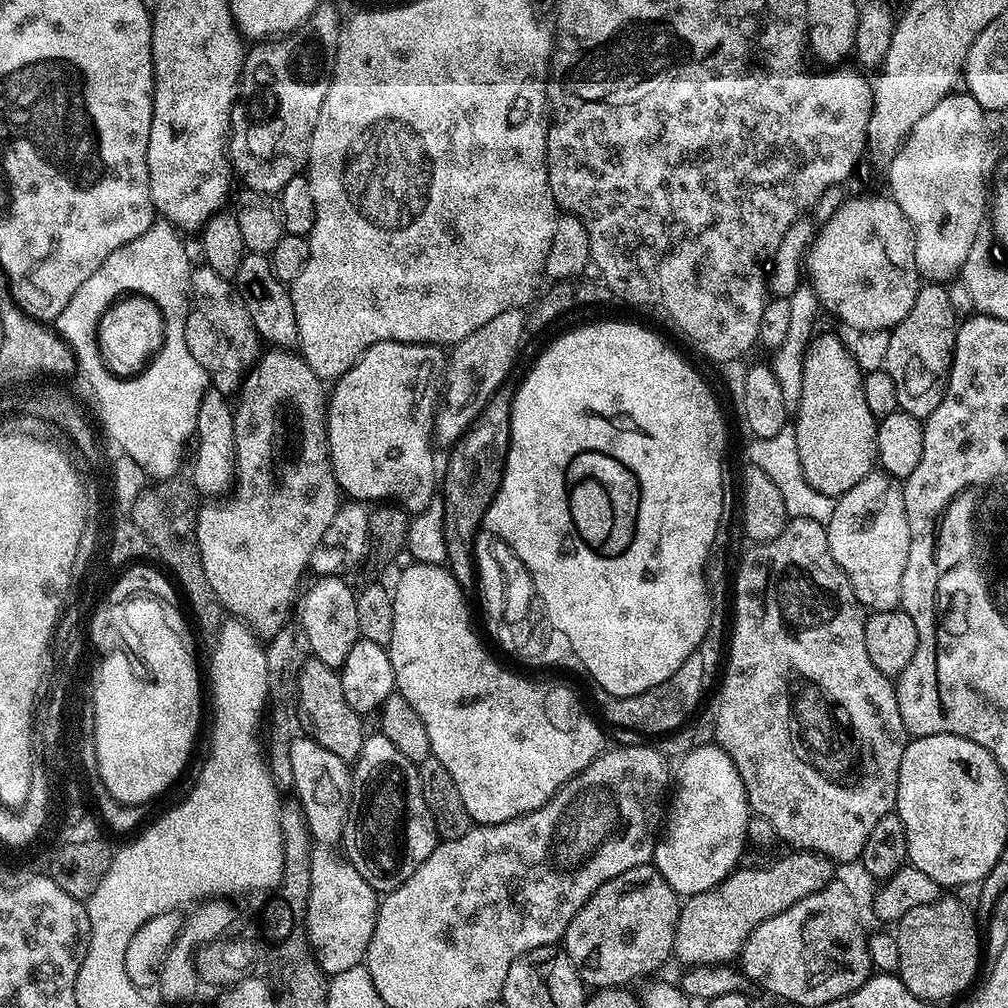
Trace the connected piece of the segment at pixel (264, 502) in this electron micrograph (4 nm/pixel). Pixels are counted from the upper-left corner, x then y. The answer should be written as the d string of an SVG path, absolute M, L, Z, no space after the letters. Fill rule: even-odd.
M268 350L260 356L259 360L256 361L256 365L247 376L243 379L242 387L238 392L238 399L240 398L240 405L237 403L235 405L234 411L236 417L234 418L234 438L236 439L236 481L234 484L234 493L236 492L236 497L233 498L229 504L216 504L213 508L208 508L208 506L201 507L200 511L196 513L196 541L200 547L200 557L202 558L202 570L206 570L206 578L210 582L210 586L214 590L214 594L219 598L220 605L224 607L225 613L231 614L233 617L239 618L256 633L257 637L260 638L271 638L276 636L279 632L285 631L286 625L284 624L288 620L288 611L293 611L294 601L297 599L298 591L296 592L296 587L300 584L300 575L303 572L307 573L309 571L308 563L310 558L314 554L314 550L322 542L322 538L326 534L326 530L330 526L330 522L334 522L334 514L339 510L342 503L342 493L336 483L336 475L332 473L332 459L328 453L328 400L326 399L326 384L325 381L319 380L314 374L314 370L310 370L310 366L306 363L303 356L297 354L292 350Z

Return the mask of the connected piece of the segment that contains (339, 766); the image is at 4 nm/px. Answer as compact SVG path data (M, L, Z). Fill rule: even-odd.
M302 734L294 742L294 746L290 746L290 766L294 770L294 778L292 779L294 796L300 802L300 809L304 811L304 819L311 839L317 845L328 844L335 836L337 839L338 820L336 824L336 812L343 813L352 798L352 774L349 765L342 758L338 758L338 754L330 754L330 750L326 750L326 746L318 746L318 742L311 736Z

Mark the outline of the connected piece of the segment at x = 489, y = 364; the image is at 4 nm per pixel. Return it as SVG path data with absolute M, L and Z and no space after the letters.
M516 309L490 318L486 325L453 345L445 363L442 391L433 416L433 435L439 447L449 449L475 423L495 390L509 377L508 371L518 356L525 332L525 317Z

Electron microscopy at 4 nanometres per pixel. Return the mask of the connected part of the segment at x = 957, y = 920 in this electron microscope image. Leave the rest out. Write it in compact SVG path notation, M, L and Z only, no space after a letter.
M944 894L940 899L930 902L926 906L914 906L910 914L901 920L895 921L894 935L898 942L898 962L900 963L899 978L914 994L923 1000L939 1002L964 992L972 984L976 971L980 968L982 960L982 932L976 929L976 916L960 900L955 900L955 895Z

